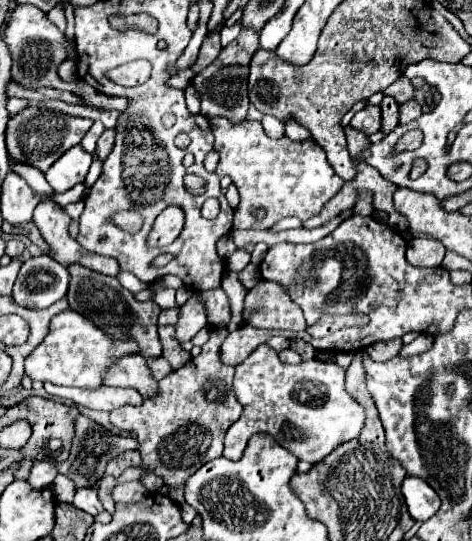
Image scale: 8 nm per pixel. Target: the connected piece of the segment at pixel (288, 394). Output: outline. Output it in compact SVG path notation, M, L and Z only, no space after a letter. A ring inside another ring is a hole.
M260 345L260 349L236 367L234 389L244 413L228 429L222 455L230 461L238 461L252 435L268 433L300 461L312 465L324 461L338 445L356 439L366 421L364 407L344 389L344 377L346 369L336 363L310 359L298 365L286 365L278 359L274 349ZM306 387L324 389L324 401L316 403L312 395L300 395Z

